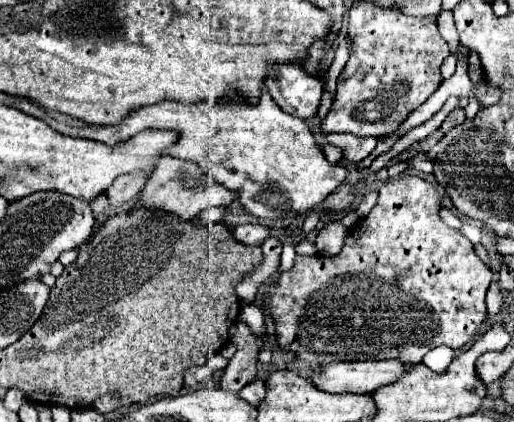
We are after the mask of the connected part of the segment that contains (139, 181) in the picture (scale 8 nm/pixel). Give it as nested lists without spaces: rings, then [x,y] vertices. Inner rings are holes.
[[[134,171],[128,175],[120,175],[106,193],[110,205],[116,207],[116,205],[122,205],[124,201],[136,197],[144,189],[148,177],[150,177],[148,171]]]

